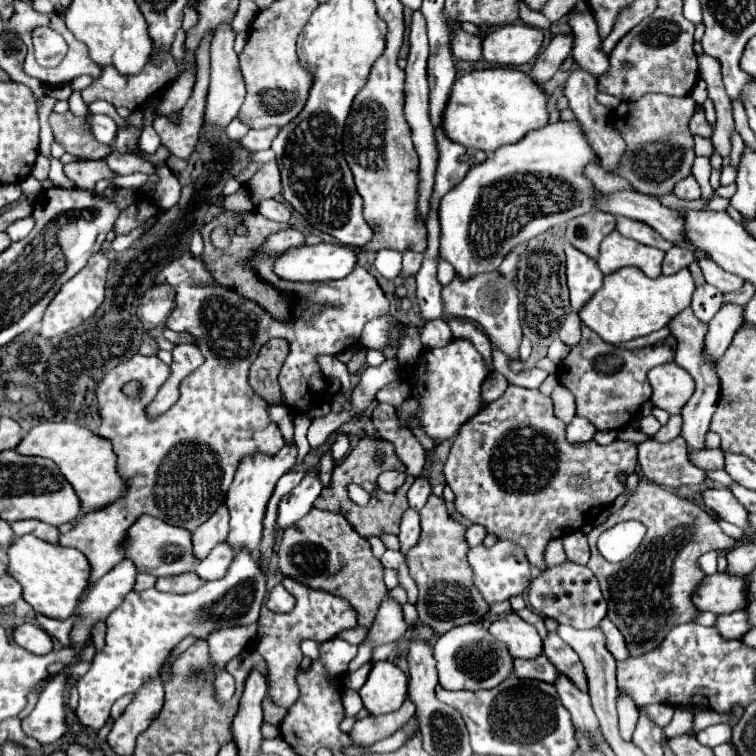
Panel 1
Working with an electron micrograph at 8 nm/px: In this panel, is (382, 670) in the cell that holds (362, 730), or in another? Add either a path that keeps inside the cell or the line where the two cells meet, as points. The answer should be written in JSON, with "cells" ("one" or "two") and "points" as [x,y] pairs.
{"cells":"two","points":[[365,713],[372,716],[392,713],[400,709],[406,698],[408,698]]}

